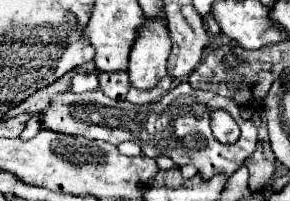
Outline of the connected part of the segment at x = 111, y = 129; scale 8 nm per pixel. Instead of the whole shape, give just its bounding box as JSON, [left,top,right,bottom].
[40,81,256,181]

